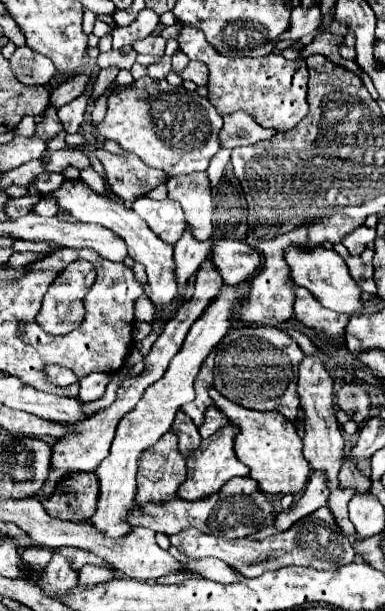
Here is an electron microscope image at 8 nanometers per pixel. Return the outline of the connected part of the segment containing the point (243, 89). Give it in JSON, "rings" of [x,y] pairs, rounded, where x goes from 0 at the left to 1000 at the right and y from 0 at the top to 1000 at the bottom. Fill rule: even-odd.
{"rings":[[[473,41],[473,57],[462,64],[468,80],[494,93],[540,106],[540,165],[566,178],[571,188],[634,178],[644,182],[681,208],[712,214],[758,211],[795,185],[795,152],[769,142],[769,110],[790,110],[790,100],[748,100],[725,88],[696,88],[675,93],[597,93],[571,90],[530,61],[519,47]]]}

